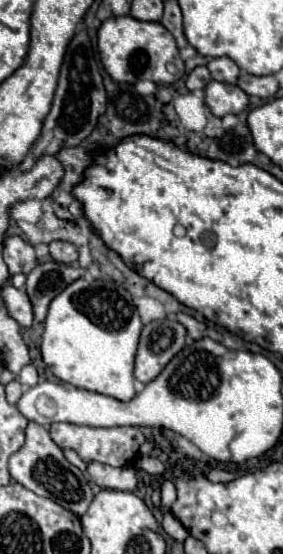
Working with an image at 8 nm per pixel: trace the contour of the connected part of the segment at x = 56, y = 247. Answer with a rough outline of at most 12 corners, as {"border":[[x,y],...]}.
{"border":[[53,241],[49,253],[55,261],[75,265],[75,245]]}

